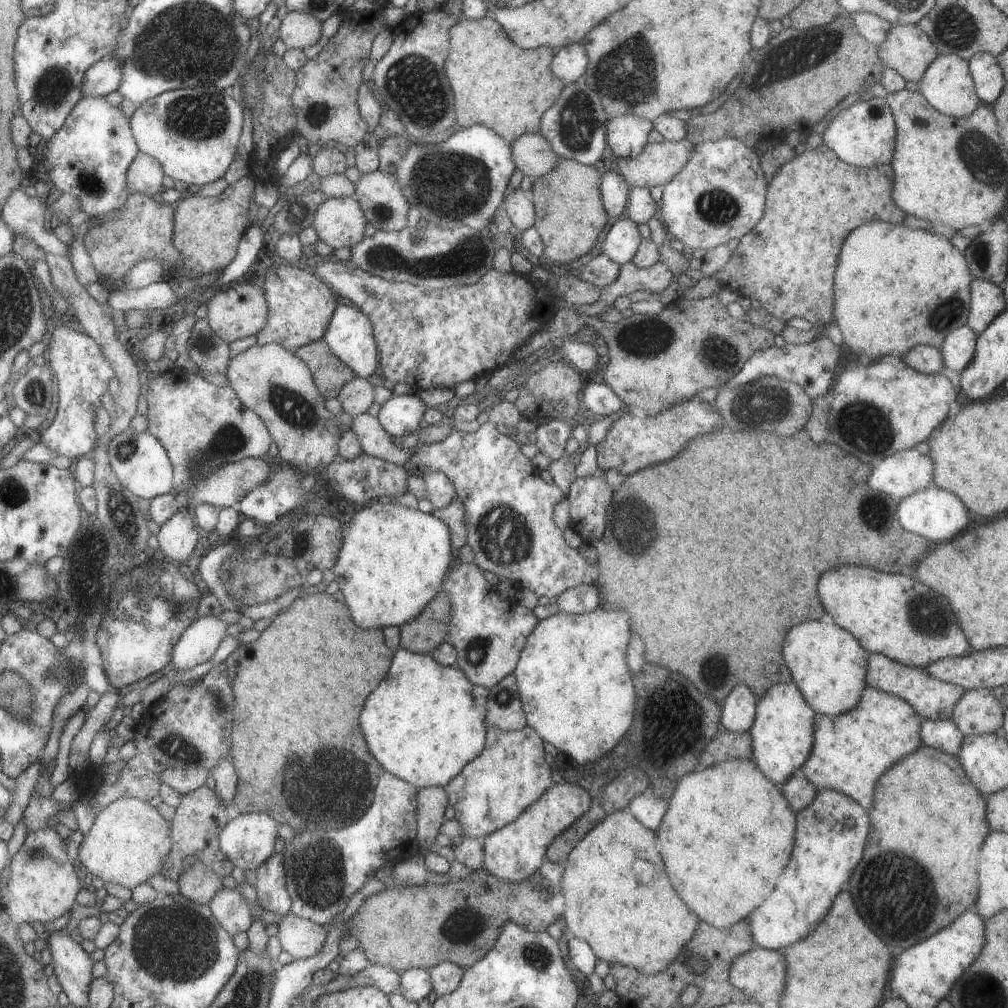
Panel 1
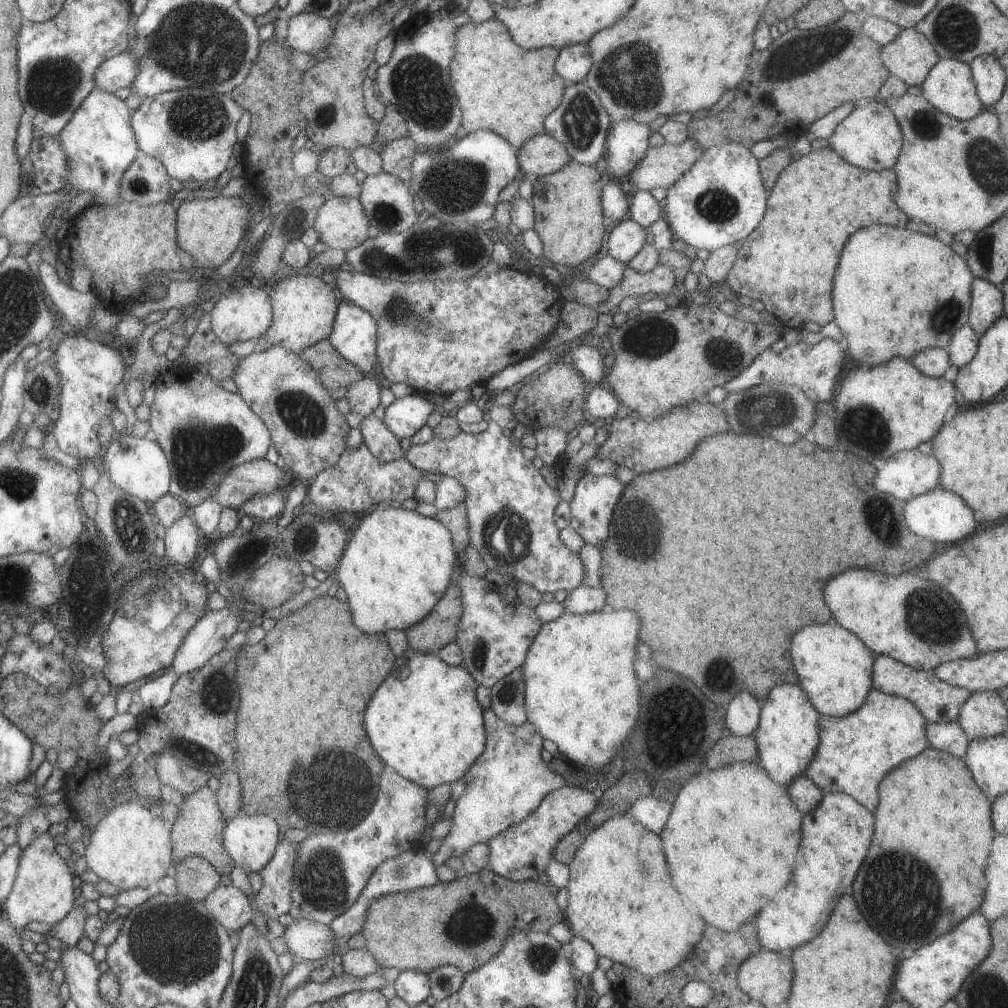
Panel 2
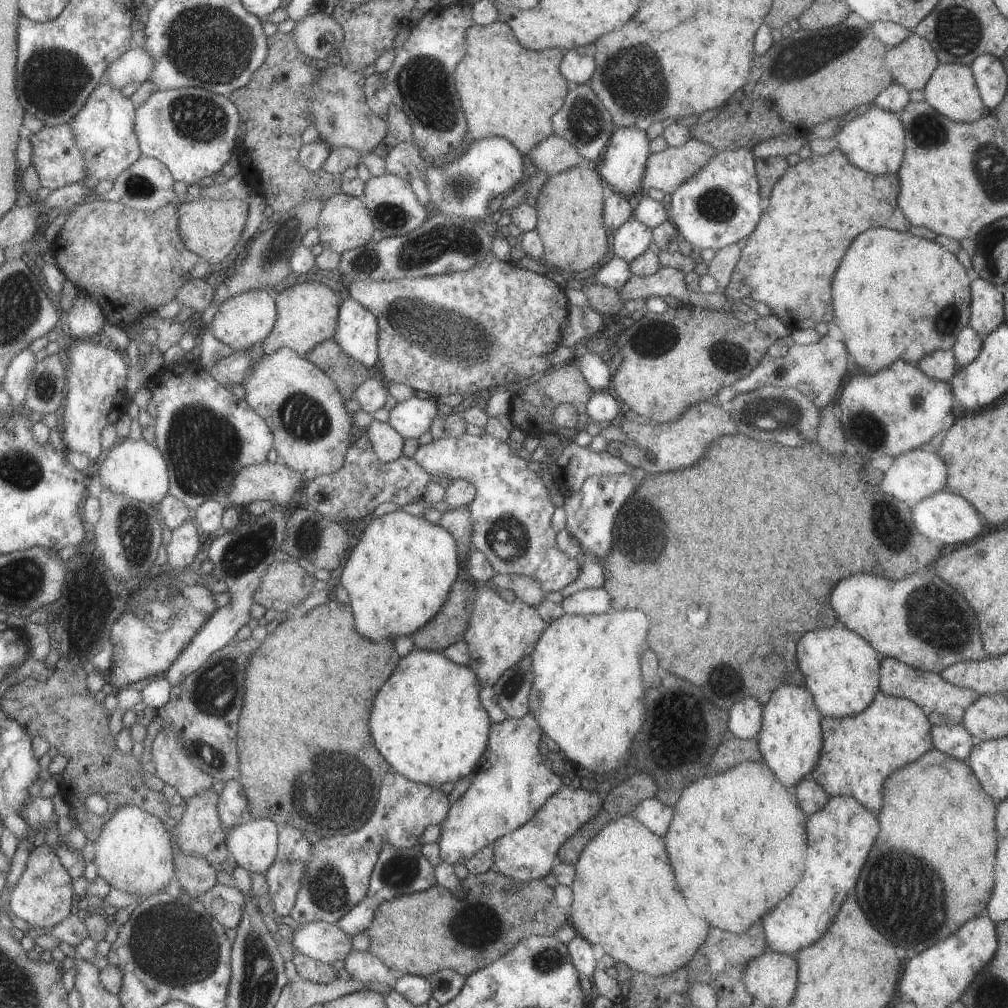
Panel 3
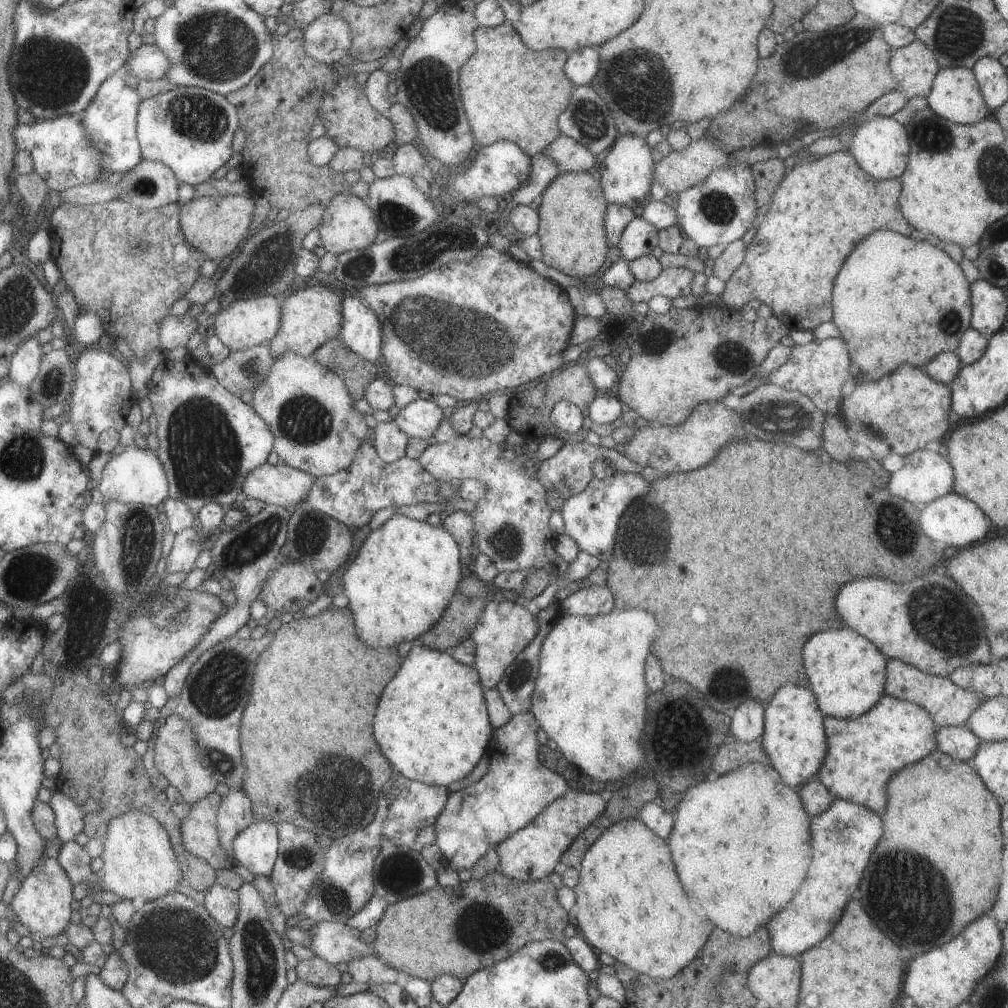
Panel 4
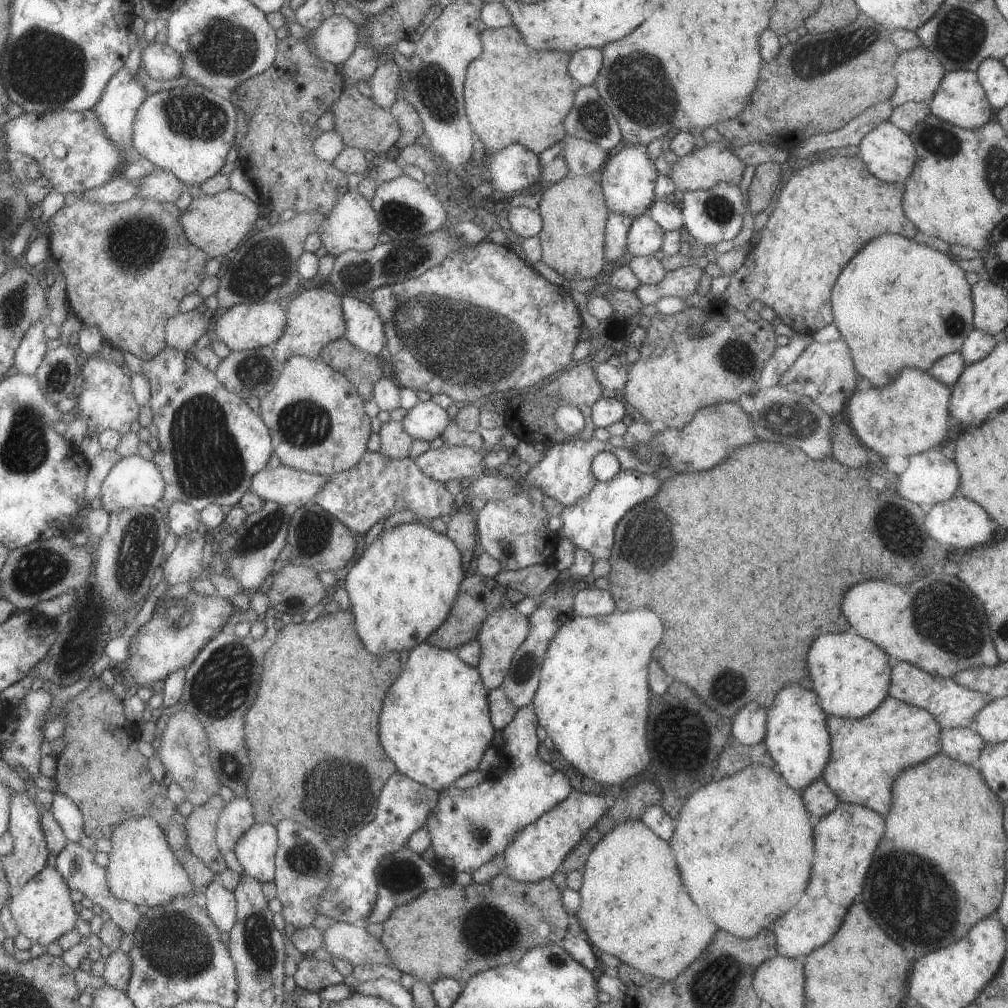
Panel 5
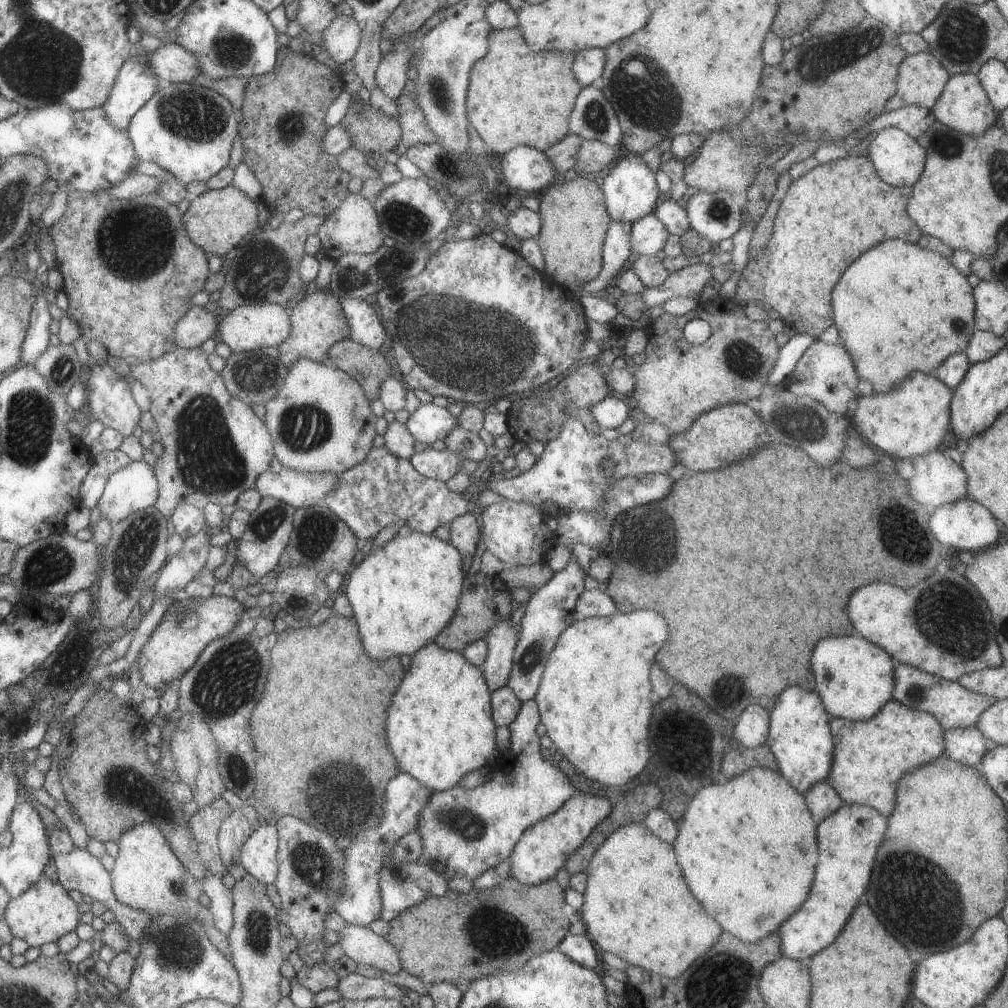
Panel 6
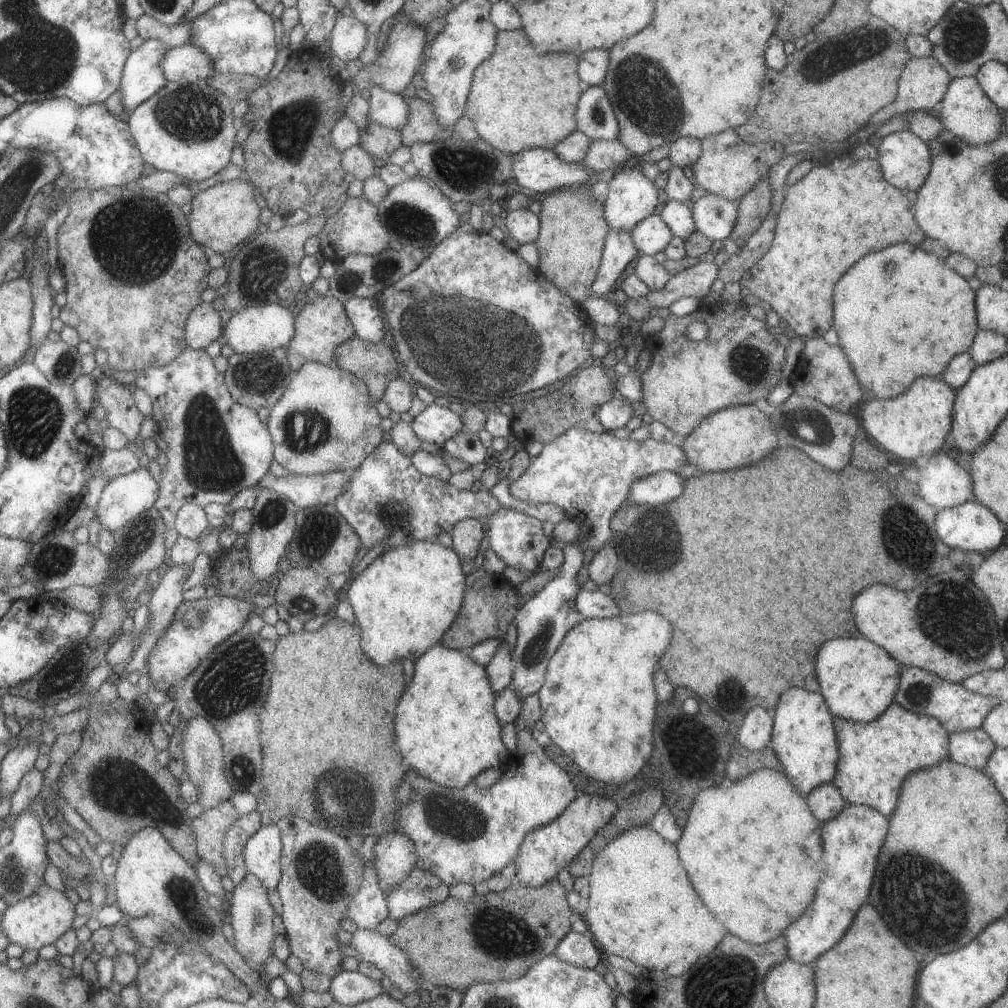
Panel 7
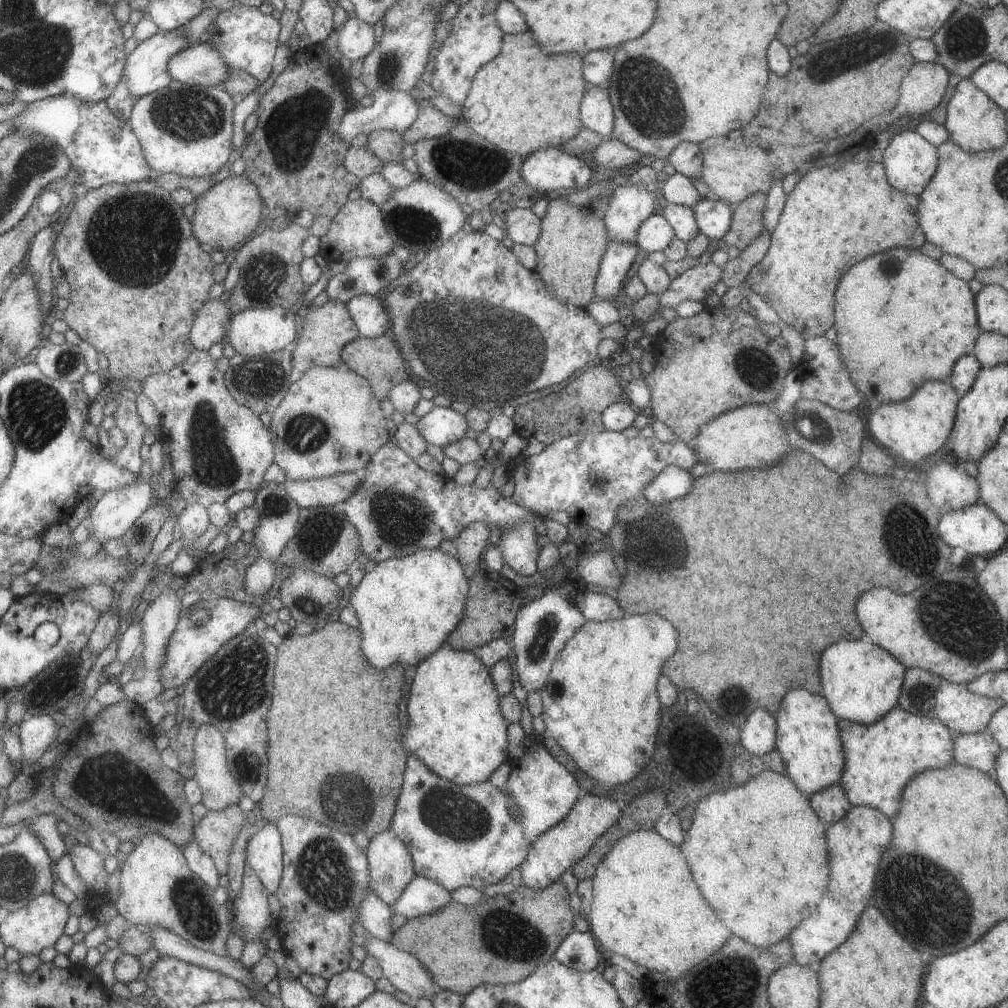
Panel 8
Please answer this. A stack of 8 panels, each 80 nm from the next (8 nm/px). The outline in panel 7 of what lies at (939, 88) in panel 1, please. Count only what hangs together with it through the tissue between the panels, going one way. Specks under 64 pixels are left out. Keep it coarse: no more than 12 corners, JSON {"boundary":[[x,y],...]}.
{"boundary":[[974,76],[951,79],[938,107],[969,146],[993,142],[1004,113]]}

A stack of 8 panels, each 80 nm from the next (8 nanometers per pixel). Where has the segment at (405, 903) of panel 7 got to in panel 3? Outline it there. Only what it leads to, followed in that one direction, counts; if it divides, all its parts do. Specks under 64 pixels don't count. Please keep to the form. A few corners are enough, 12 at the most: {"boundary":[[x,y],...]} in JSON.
{"boundary":[[380,844],[365,896],[335,924],[368,929],[383,901],[435,885],[418,849]]}

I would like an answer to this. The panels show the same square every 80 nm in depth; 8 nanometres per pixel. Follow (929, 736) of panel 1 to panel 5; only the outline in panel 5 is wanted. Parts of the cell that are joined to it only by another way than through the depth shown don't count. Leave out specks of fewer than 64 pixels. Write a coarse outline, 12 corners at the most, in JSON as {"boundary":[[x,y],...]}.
{"boundary":[[969,727],[940,729],[942,753],[973,765],[986,742]]}

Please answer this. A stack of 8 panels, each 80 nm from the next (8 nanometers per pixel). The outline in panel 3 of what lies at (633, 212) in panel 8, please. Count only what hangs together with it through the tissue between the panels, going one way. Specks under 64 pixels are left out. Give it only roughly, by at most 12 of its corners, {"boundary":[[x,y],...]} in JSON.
{"boundary":[[619,127],[595,171],[629,201],[642,192],[646,131]]}

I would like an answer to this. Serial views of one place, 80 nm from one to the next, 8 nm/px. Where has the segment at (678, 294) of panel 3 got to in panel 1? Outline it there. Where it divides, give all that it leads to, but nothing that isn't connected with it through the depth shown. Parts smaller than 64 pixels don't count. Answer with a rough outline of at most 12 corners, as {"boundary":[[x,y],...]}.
{"boundary":[[665,263],[640,269],[620,265],[615,282],[601,289],[610,309],[615,298],[635,290],[656,295],[672,278]]}

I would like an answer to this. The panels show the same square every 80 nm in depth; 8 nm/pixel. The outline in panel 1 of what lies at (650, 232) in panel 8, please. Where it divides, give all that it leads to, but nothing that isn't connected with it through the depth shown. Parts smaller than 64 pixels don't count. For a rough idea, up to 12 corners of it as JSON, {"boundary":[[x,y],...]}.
{"boundary":[[617,219],[605,234],[601,254],[629,262],[641,242],[637,224]]}

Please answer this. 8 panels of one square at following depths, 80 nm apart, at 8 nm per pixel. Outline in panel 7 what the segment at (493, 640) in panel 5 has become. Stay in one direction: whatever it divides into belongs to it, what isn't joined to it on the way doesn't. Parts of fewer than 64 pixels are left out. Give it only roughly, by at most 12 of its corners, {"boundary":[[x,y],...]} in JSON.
{"boundary":[[510,639],[484,666],[491,690],[500,693],[512,684]]}

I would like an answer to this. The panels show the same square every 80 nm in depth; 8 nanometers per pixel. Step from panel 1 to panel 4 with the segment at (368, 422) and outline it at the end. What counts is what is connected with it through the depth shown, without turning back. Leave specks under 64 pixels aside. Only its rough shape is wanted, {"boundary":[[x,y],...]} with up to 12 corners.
{"boundary":[[377,422],[373,448],[384,463],[405,457],[408,436]]}

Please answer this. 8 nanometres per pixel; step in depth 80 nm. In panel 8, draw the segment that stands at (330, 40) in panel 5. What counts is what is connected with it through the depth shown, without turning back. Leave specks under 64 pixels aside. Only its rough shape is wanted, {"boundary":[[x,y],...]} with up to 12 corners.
{"boundary":[[352,14],[334,32],[342,57],[357,65],[376,43],[373,27]]}

